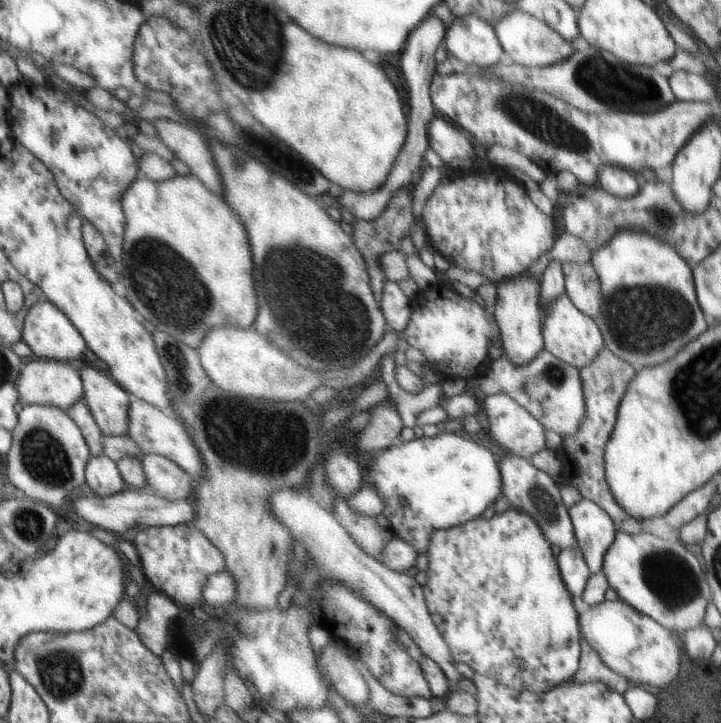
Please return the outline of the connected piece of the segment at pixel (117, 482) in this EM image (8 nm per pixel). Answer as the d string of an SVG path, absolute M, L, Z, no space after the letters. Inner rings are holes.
M107 454L93 456L88 465L88 485L103 497L111 497L124 491L127 480L119 463Z

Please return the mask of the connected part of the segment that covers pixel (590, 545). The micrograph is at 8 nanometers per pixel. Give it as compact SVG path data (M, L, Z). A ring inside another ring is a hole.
M582 499L571 506L571 517L575 523L578 548L591 574L603 570L603 560L611 544L615 542L618 527L612 516L595 501Z

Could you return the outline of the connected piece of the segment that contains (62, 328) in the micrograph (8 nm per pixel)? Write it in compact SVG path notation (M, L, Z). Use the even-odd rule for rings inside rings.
M50 300L35 304L25 324L23 340L32 347L35 358L71 361L77 364L82 364L90 358L89 344L83 333L79 331L67 313L64 313L58 305L50 302ZM82 356L84 356L84 360L80 360Z

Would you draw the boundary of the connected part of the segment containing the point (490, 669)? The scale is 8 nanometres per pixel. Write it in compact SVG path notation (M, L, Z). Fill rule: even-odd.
M511 505L508 506L507 511L496 512L492 518L478 517L446 530L440 529L436 531L436 536L431 536L432 548L427 548L428 569L426 574L428 580L422 586L426 592L427 608L432 608L432 612L436 612L436 620L440 620L440 628L444 628L444 636L448 636L448 640L452 640L451 647L456 651L456 656L471 656L471 665L475 672L497 678L508 686L514 686L516 690L530 689L541 695L552 692L552 688L558 684L574 682L576 680L575 674L578 672L582 660L582 628L578 624L578 612L572 604L572 595L566 588L561 572L558 570L558 562L554 558L552 546L548 544L544 535L542 526L531 516L531 513ZM492 638L500 638L500 644L488 644Z

